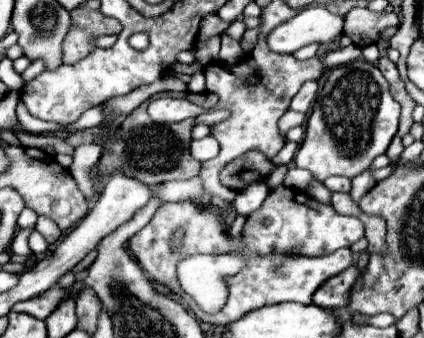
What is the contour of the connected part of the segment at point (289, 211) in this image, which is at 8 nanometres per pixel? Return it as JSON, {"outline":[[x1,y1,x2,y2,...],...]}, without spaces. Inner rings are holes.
{"outline":[[278,186,270,190,264,204,252,212,244,224,244,254,266,254,270,250,302,254,302,256,326,256,338,248,348,248,352,242,364,236,364,224,354,216,336,214,332,206,312,200,300,190]]}

